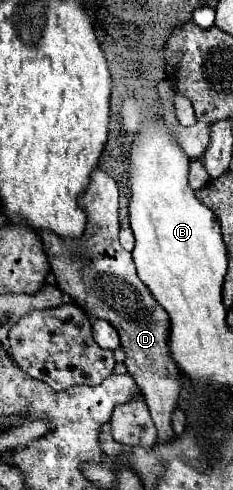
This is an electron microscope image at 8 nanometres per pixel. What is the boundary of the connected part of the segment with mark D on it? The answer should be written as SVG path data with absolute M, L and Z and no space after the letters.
M100 168L94 170L88 190L80 196L80 206L88 214L86 232L80 238L60 238L52 232L40 232L44 250L50 260L50 268L56 276L58 288L74 298L94 318L108 320L120 334L122 348L126 350L126 368L142 390L150 408L152 420L158 430L158 442L170 442L176 438L170 416L176 408L182 388L180 372L168 354L168 330L170 320L166 310L158 306L150 290L138 278L132 254L118 242L118 186Z

